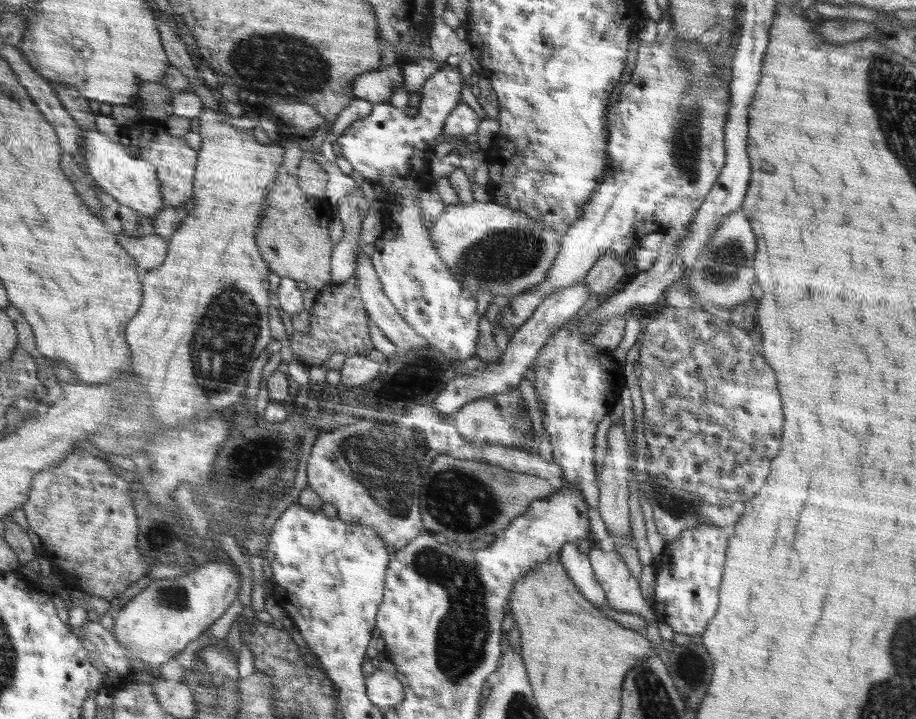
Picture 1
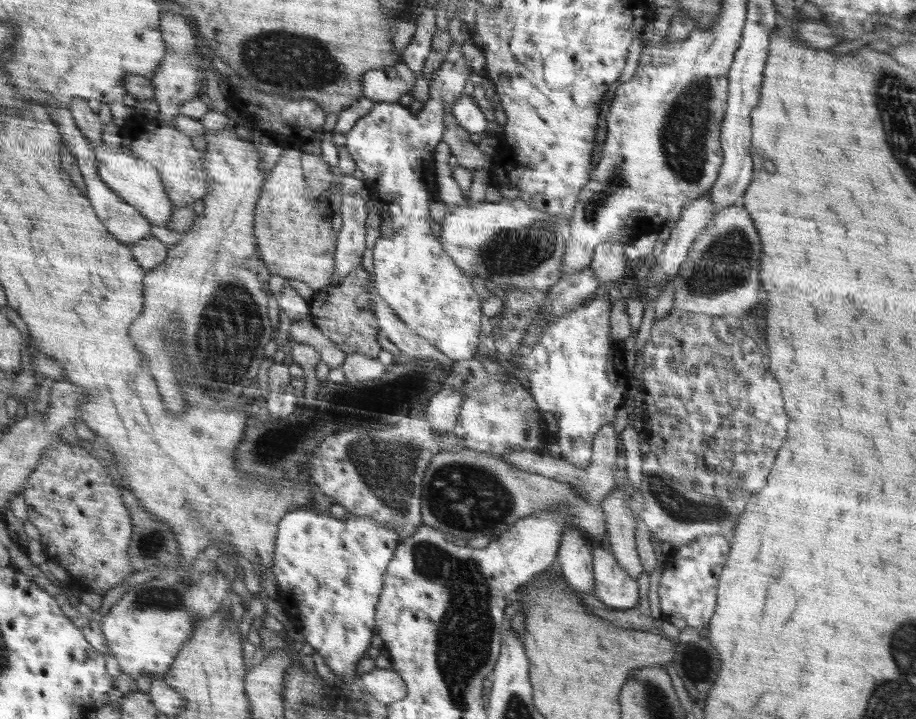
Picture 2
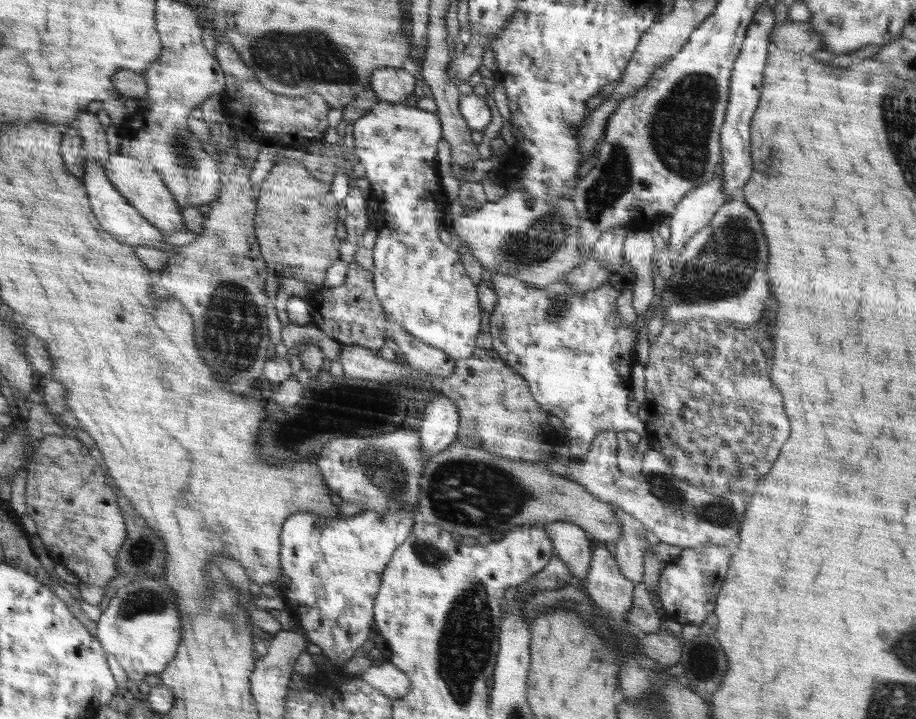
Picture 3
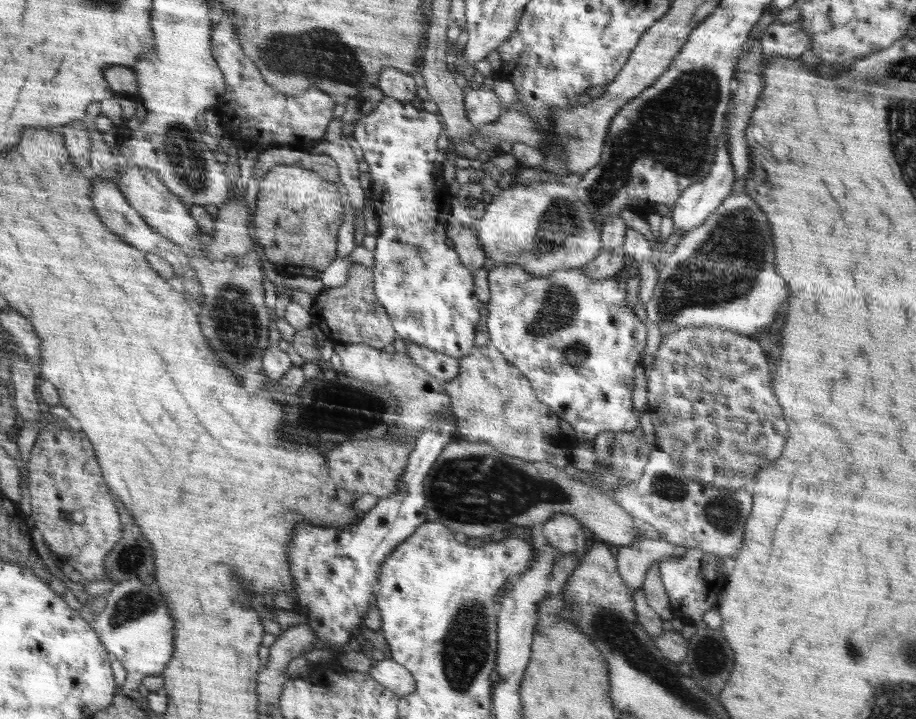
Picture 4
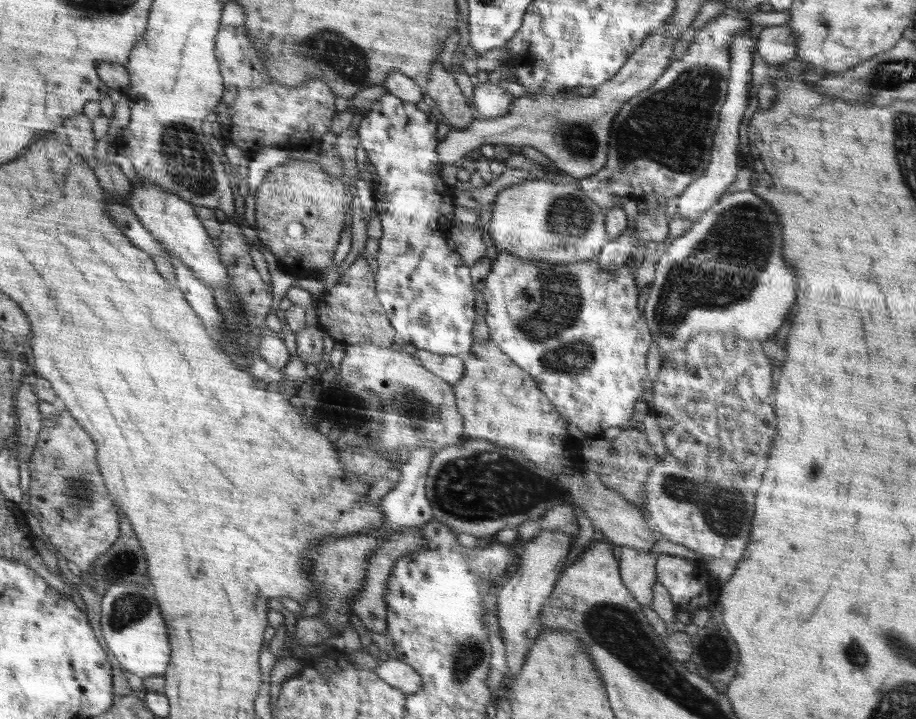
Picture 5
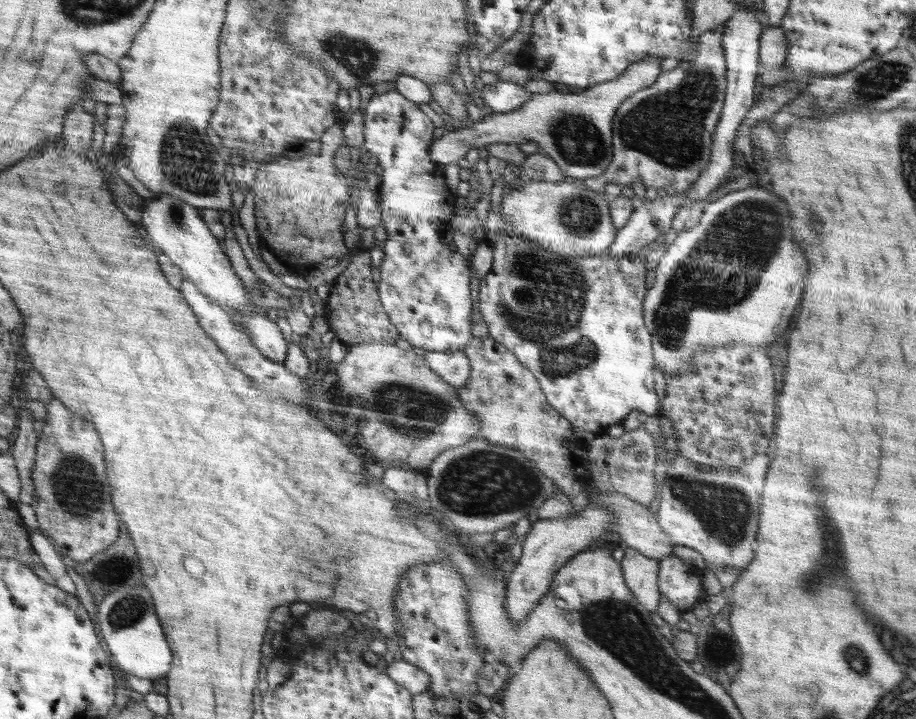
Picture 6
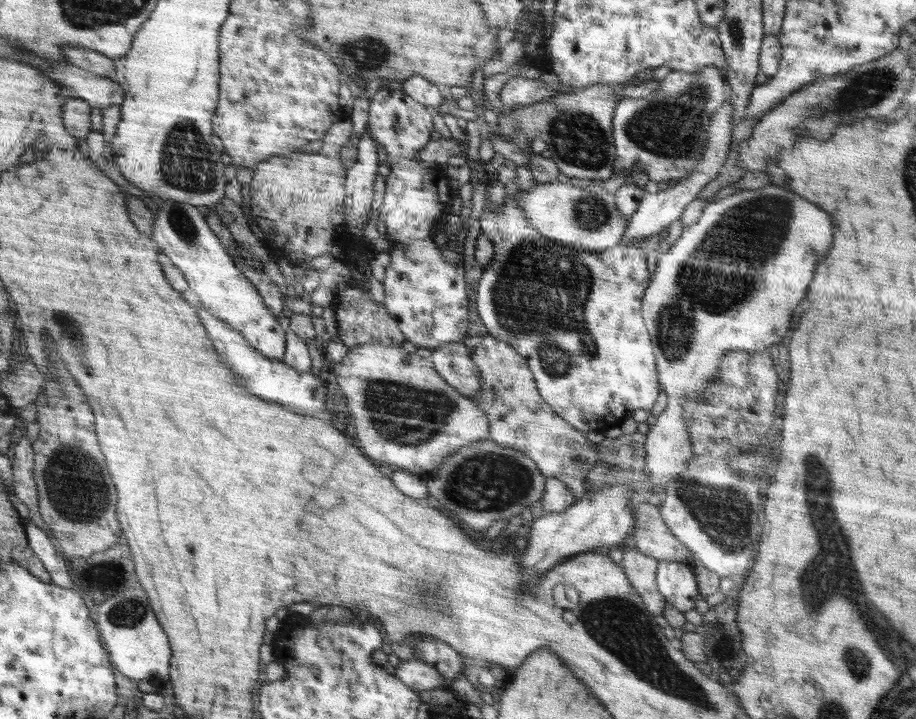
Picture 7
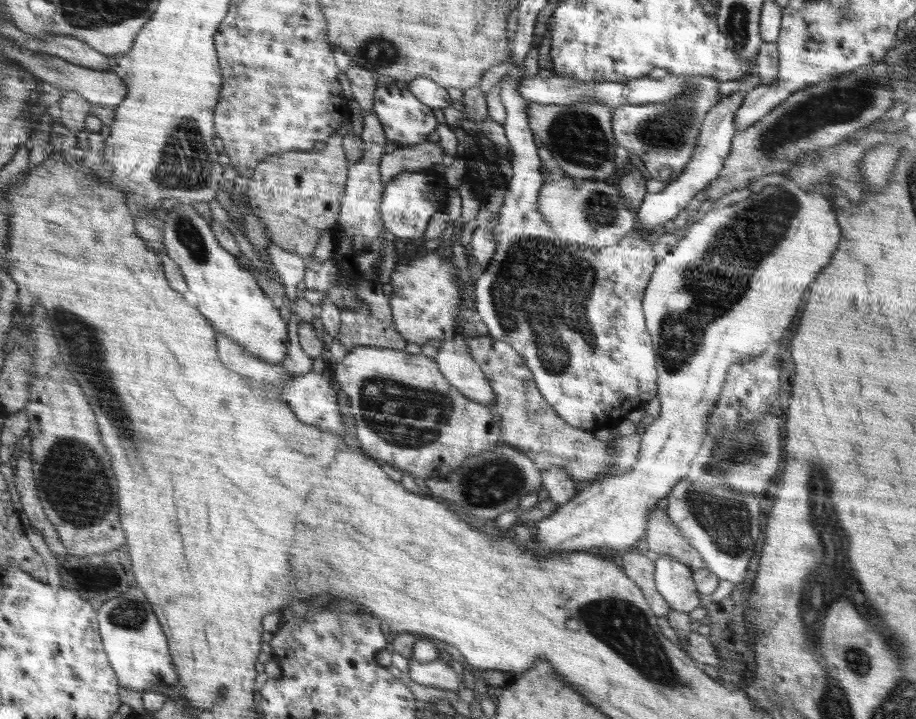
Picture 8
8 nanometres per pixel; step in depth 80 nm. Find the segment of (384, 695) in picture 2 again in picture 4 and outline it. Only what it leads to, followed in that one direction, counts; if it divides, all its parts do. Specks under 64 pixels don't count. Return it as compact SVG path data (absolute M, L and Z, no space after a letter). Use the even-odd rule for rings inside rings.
M385 658L375 662L368 673L376 682L382 683L401 698L412 694L417 685L416 678L411 671L392 659Z

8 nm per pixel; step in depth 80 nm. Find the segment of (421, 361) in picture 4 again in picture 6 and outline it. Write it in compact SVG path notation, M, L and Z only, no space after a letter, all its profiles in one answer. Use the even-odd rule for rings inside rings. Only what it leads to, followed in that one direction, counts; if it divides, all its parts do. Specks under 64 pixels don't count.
M426 351L423 357L436 374L456 388L462 387L469 379L471 366L464 351Z

